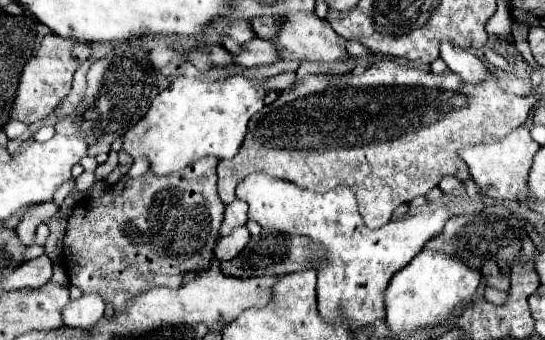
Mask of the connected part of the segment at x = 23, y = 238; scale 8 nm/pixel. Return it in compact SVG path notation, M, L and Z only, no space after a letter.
M48 202L48 204L42 204L42 206L36 206L36 208L28 210L24 214L22 222L16 228L16 234L18 234L20 242L24 246L32 246L34 244L34 232L38 228L38 224L48 220L48 218L54 218L54 216L58 216L58 208L54 206L54 202Z

